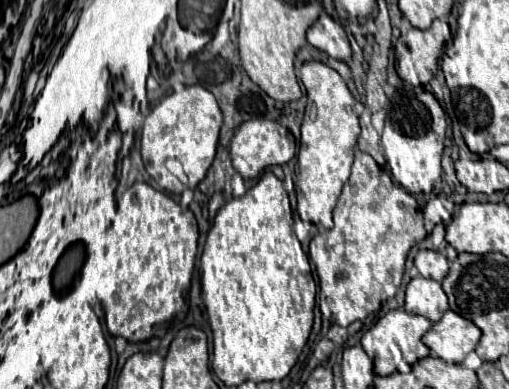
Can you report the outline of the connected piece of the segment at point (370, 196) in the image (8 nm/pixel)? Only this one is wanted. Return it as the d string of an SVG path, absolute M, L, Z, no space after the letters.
M355 150L349 180L333 210L335 226L317 234L309 244L309 257L319 276L319 307L322 322L349 326L381 308L381 302L395 296L405 272L405 258L411 246L421 242L427 232L417 200L397 186L391 176L365 152Z

